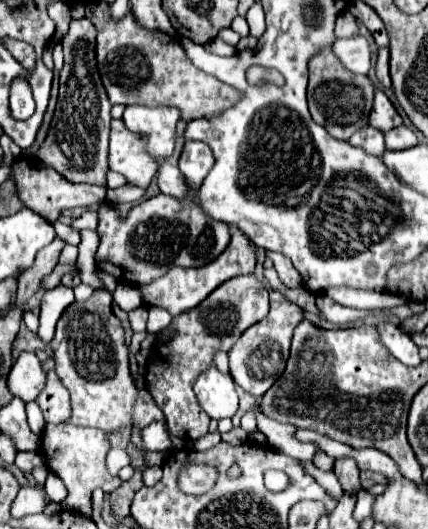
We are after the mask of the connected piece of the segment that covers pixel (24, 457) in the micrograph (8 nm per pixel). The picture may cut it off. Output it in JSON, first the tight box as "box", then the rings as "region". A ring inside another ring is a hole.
{"box":[16,449,46,473],"region":[[[36,449],[32,453],[18,453],[16,467],[22,473],[32,473],[36,467],[46,467],[46,459],[42,459],[42,449]]]}

